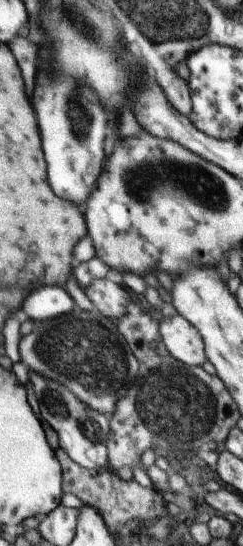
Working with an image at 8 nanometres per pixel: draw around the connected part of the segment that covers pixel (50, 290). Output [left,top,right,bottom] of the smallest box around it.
[20,286,75,322]

